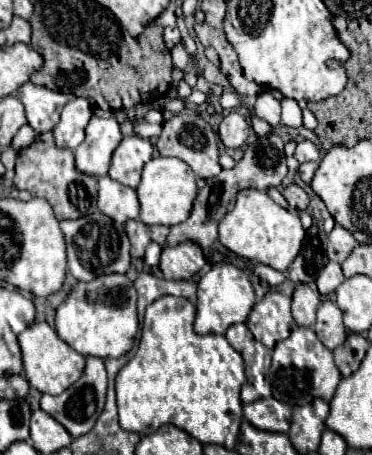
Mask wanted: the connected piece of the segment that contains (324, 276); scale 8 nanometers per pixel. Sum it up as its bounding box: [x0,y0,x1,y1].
[316,262,344,296]

